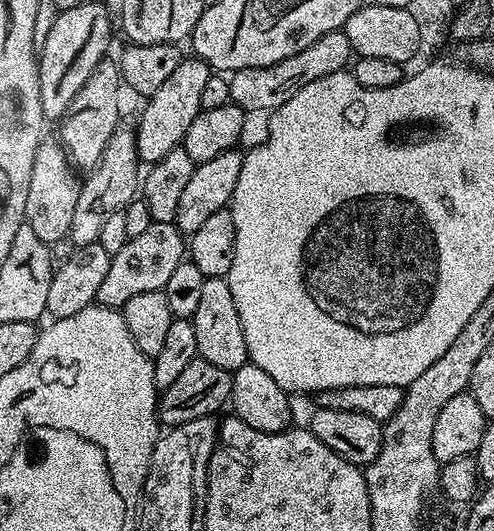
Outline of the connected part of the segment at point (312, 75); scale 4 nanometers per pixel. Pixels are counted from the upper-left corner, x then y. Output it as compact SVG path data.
M344 29L332 30L319 36L307 48L295 52L295 56L287 56L287 60L279 60L270 66L232 71L229 78L230 103L241 107L246 112L252 112L252 110L275 111L284 102L291 100L291 96L295 96L295 92L299 92L299 88L307 88L307 84L319 80L319 76L331 76L331 72L346 69L350 58L349 41Z

